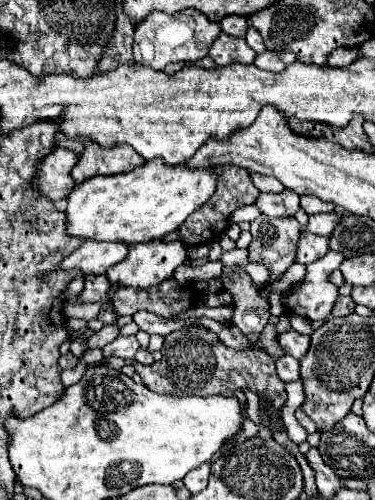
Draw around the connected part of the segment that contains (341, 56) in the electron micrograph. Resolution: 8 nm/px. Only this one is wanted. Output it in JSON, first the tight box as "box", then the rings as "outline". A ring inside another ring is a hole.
{"box":[329,48,359,66],"outline":[[[337,48],[329,54],[329,62],[331,66],[347,66],[351,64],[355,58],[359,58],[359,50],[357,48]]]}

